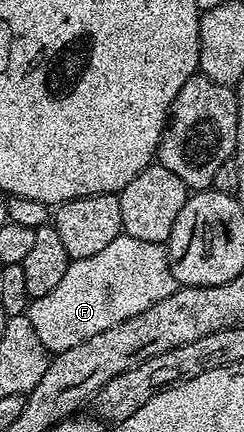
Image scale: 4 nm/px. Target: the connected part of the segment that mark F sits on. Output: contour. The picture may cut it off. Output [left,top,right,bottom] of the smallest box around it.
[27,232,178,355]

